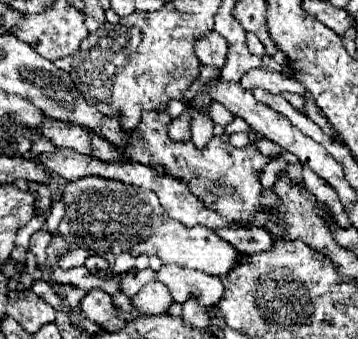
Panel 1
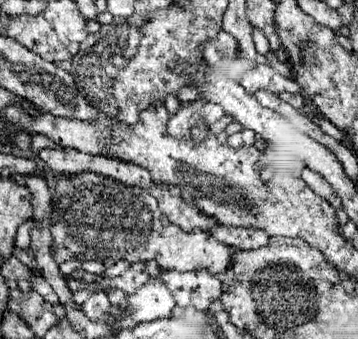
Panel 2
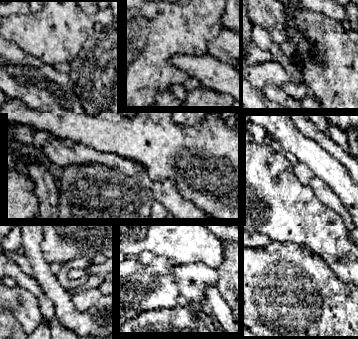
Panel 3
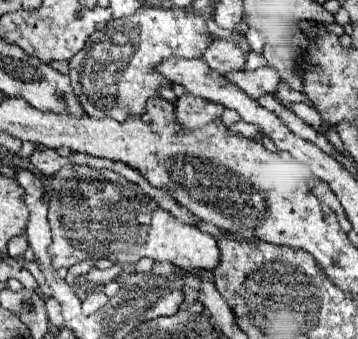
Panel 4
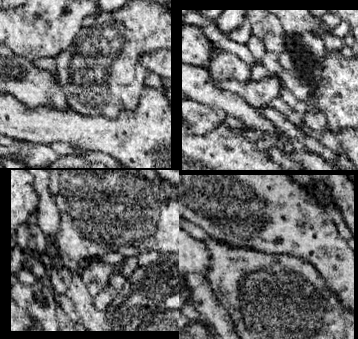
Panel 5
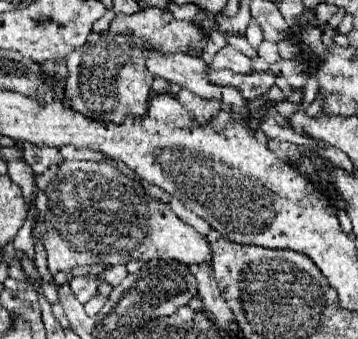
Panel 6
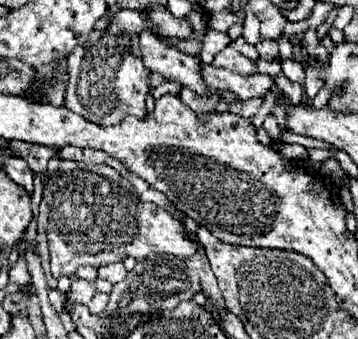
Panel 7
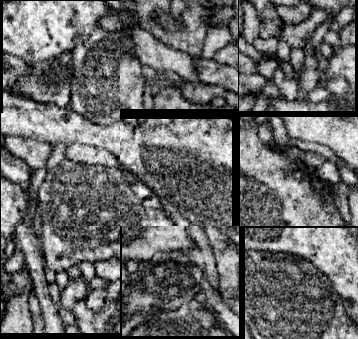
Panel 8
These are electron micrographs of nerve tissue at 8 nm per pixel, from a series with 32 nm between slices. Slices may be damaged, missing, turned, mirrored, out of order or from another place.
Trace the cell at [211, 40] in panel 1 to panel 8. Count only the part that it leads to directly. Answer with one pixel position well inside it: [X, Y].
[232, 54]

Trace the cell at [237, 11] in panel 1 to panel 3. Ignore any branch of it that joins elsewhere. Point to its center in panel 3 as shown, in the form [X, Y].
[263, 10]

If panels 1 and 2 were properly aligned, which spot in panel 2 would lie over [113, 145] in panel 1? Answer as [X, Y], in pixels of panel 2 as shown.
[114, 143]

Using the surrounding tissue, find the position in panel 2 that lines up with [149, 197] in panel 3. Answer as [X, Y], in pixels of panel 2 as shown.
[150, 205]

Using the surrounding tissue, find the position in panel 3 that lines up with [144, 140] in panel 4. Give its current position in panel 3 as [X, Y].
[143, 133]

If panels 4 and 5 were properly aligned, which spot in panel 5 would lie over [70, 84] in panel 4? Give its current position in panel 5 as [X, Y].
[60, 82]

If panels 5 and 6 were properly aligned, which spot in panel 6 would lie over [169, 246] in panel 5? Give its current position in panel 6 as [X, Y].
[160, 253]

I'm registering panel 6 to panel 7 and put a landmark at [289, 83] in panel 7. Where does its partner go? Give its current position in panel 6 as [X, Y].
[289, 84]

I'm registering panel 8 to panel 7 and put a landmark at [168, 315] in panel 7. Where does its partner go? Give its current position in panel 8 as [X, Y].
[168, 317]

